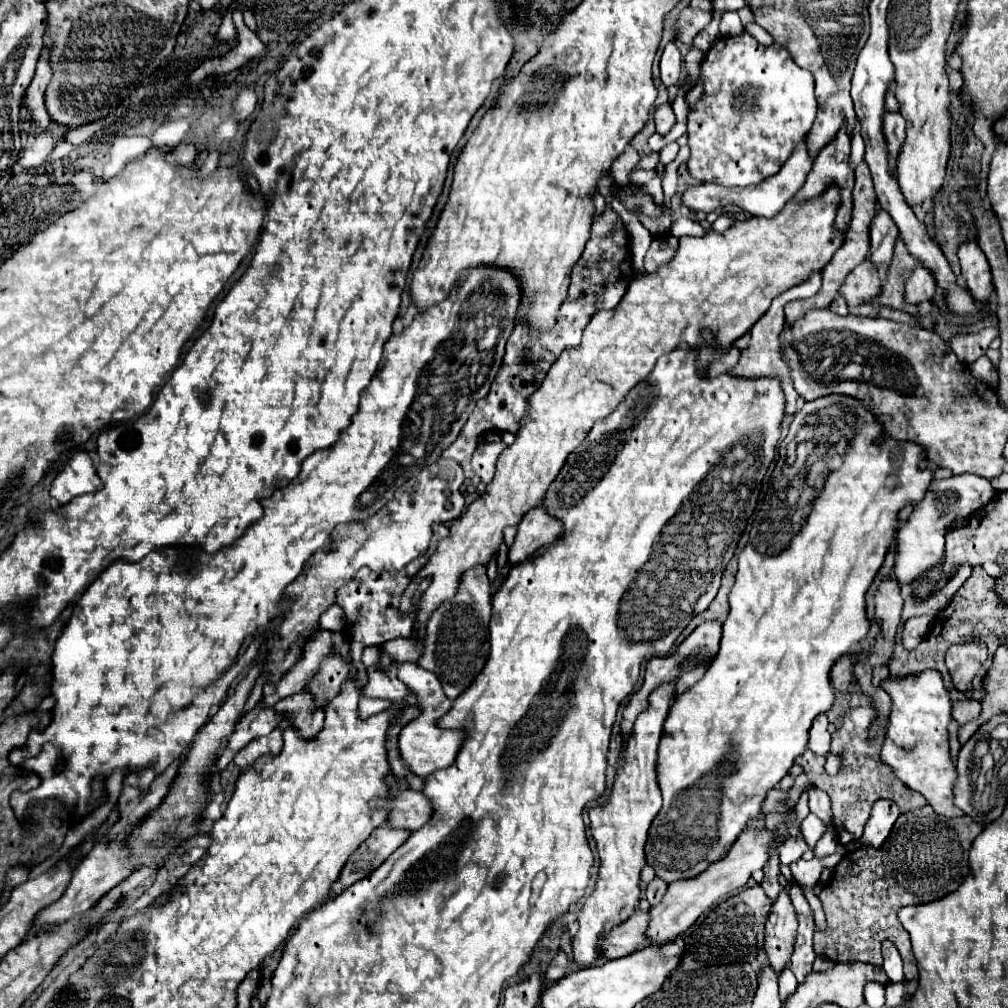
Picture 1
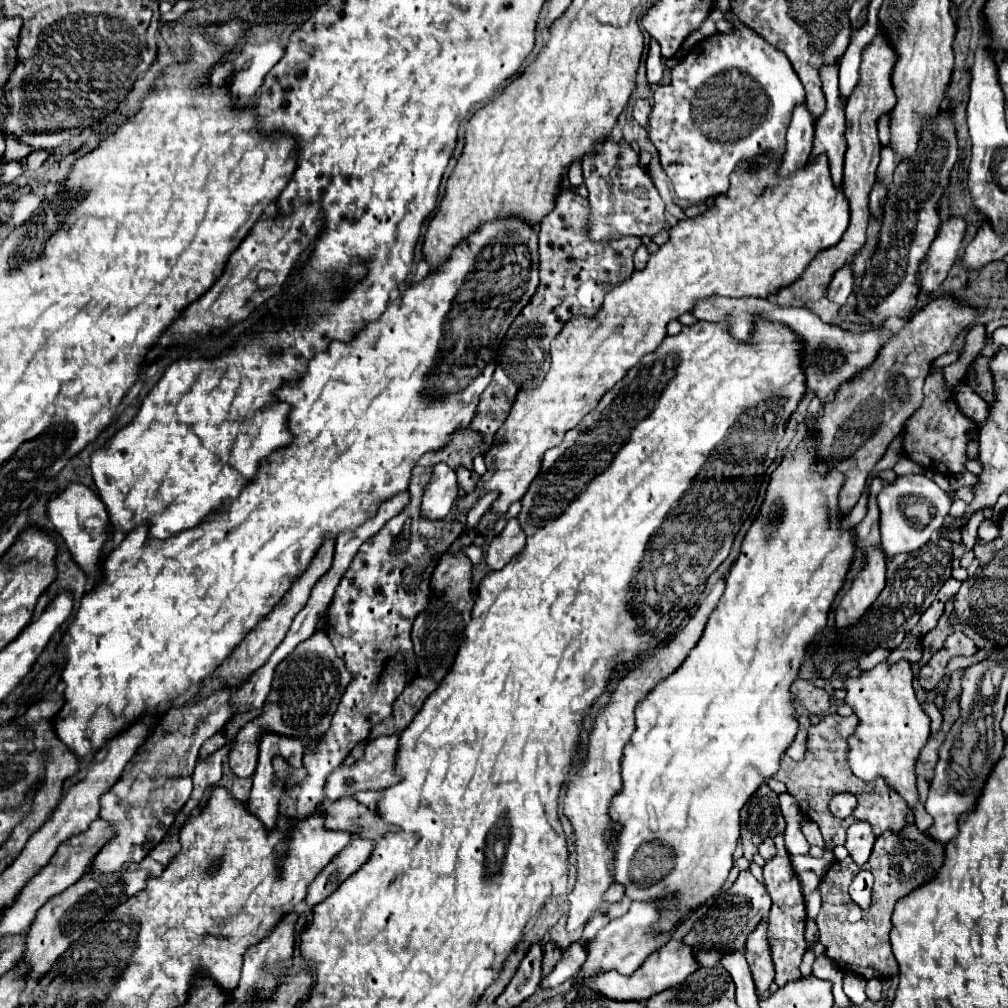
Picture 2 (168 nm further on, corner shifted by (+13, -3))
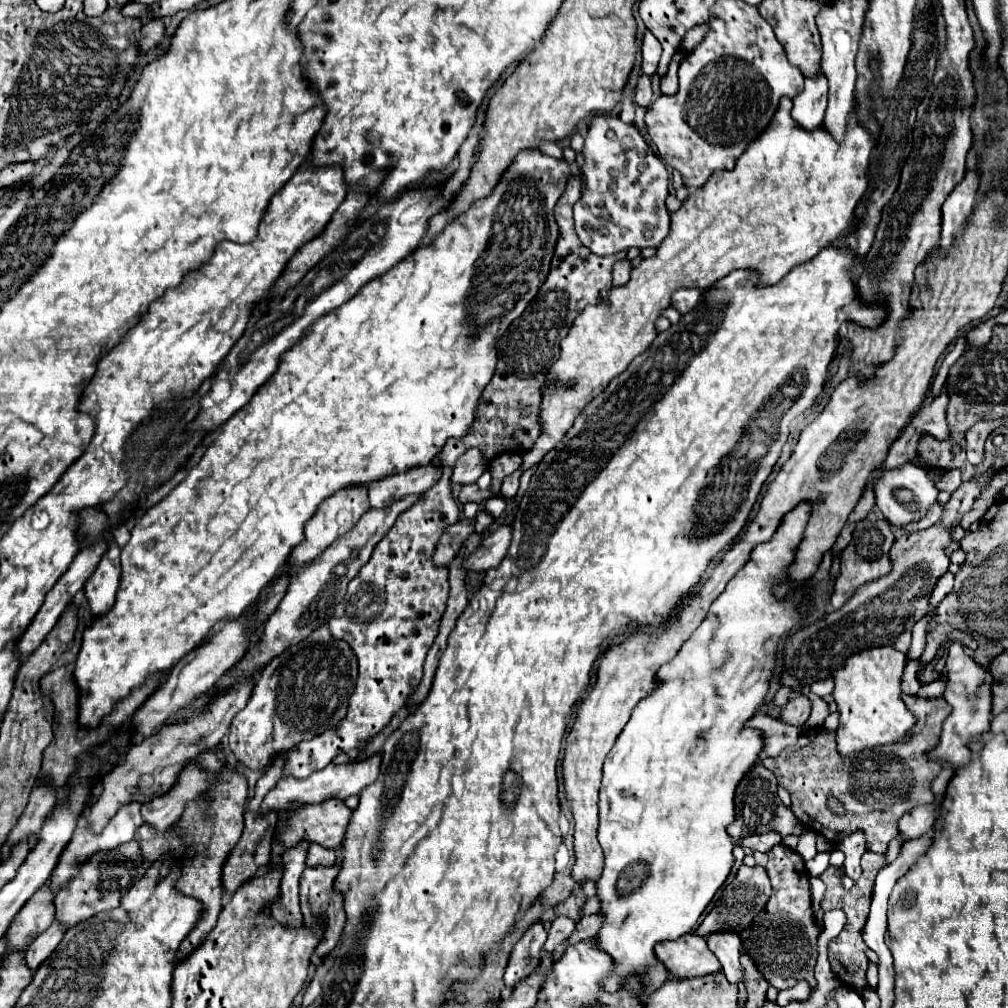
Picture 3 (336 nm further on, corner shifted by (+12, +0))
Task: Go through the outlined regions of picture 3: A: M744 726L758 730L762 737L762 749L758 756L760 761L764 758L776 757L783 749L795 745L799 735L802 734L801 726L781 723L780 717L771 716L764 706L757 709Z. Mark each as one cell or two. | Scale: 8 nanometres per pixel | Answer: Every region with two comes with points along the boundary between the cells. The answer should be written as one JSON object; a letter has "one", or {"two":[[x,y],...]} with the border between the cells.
{"A":"one"}

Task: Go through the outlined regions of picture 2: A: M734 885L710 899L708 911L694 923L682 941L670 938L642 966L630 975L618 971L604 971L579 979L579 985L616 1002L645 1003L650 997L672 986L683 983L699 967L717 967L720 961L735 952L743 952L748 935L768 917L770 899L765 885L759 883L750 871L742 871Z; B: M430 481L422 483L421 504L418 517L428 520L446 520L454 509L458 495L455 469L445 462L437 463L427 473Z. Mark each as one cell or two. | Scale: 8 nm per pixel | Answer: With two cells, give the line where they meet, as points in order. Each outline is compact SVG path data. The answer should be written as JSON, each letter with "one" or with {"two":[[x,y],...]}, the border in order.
{"A":{"two":[[682,941],[690,948],[699,966]]},"B":"one"}

